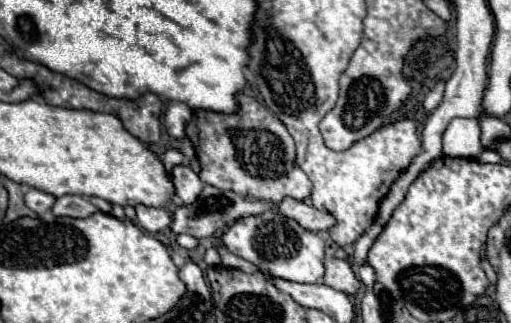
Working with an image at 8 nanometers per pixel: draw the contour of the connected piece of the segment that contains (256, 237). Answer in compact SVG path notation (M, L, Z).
M264 211L260 215L248 215L230 225L222 235L222 245L256 265L260 271L296 283L318 283L324 275L324 241L302 229L296 221L280 217L276 211Z

